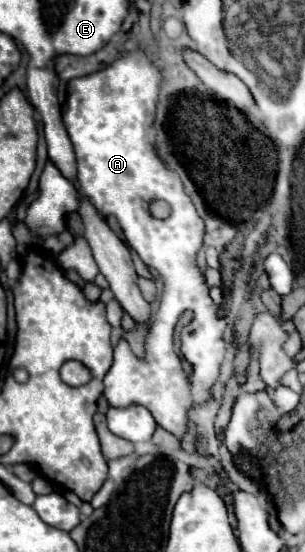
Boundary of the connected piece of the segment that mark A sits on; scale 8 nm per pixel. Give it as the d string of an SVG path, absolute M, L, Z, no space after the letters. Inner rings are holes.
M131 52L107 66L103 72L69 82L63 124L77 158L79 192L87 194L103 216L113 214L119 220L129 248L133 248L145 264L153 266L165 282L165 292L159 298L159 310L149 322L145 358L137 360L129 344L119 340L115 346L113 366L103 378L105 398L117 408L125 408L129 404L145 406L159 426L181 438L187 430L187 408L195 402L207 402L207 390L215 378L203 382L203 378L193 380L185 374L173 345L175 324L185 310L203 314L213 302L209 298L205 278L195 266L197 250L203 244L203 220L197 216L195 206L183 192L179 176L159 160L153 146L159 82L159 68L155 68L143 52ZM151 200L169 202L171 216L165 220L153 218L147 208Z

